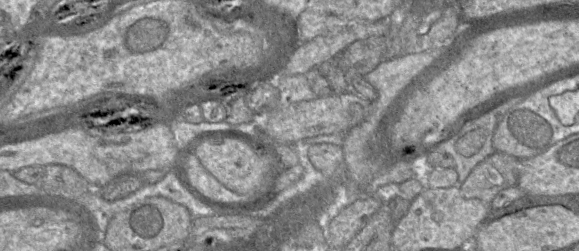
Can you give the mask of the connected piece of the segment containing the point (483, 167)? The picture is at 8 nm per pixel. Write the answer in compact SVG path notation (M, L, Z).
M495 152L472 170L459 189L466 199L479 199L490 204L501 190L516 186L519 176L520 160Z

